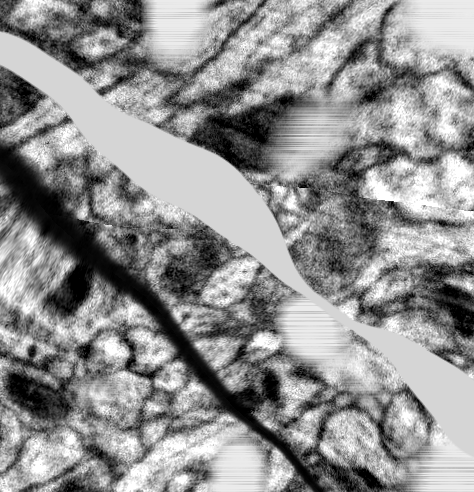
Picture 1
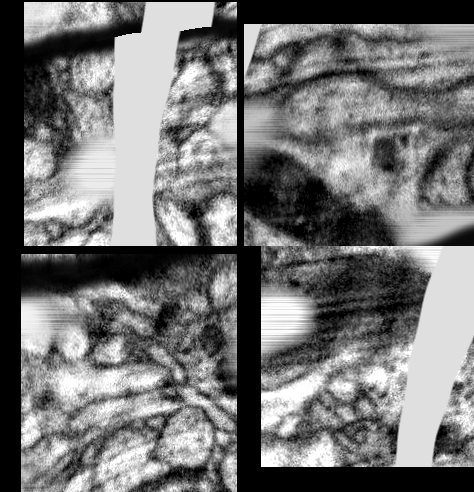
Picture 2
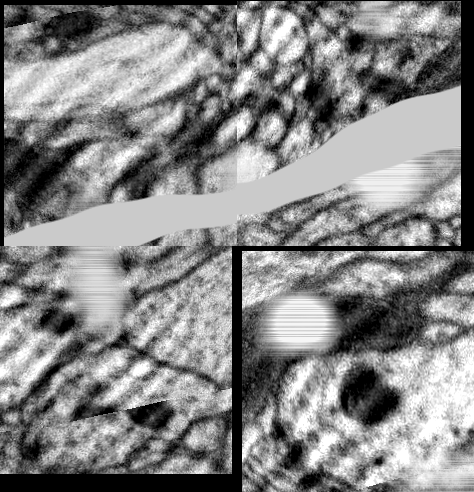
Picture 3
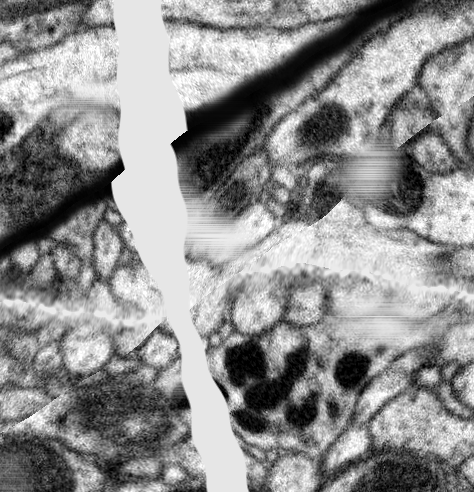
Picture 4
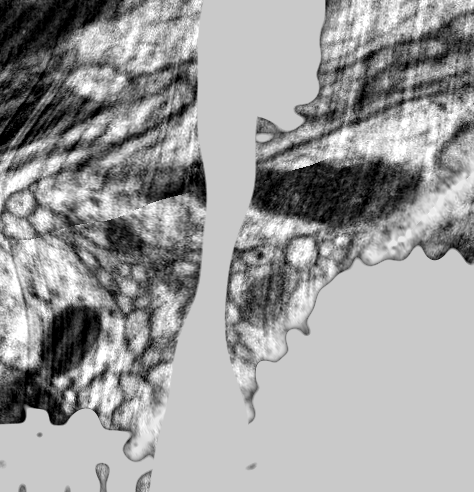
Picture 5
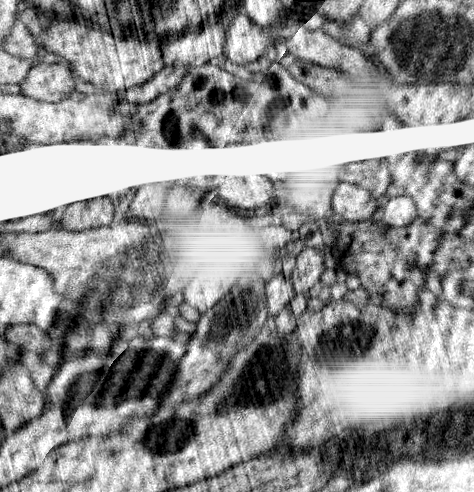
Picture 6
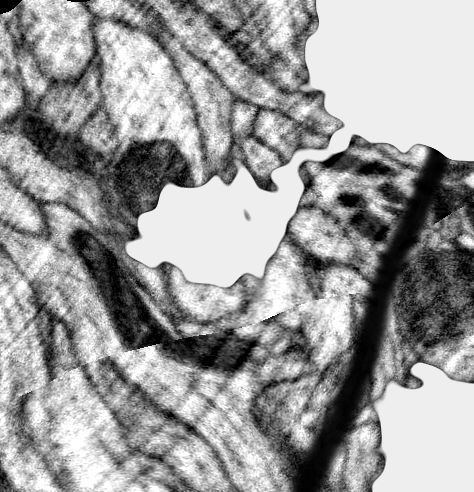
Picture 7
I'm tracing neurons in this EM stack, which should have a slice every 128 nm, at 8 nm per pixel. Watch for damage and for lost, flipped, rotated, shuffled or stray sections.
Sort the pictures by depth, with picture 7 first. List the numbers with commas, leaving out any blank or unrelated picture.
7, 4, 6, 1, 5, 2, 3

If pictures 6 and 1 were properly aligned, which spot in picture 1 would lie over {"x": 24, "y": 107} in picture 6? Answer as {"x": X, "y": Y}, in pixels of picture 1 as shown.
{"x": 459, "y": 338}

